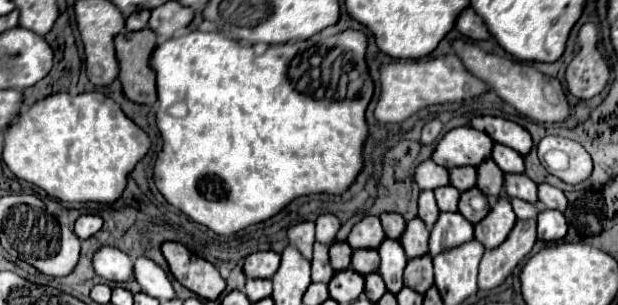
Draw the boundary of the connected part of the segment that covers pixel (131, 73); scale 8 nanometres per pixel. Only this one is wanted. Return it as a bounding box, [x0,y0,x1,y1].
[114,27,156,105]

